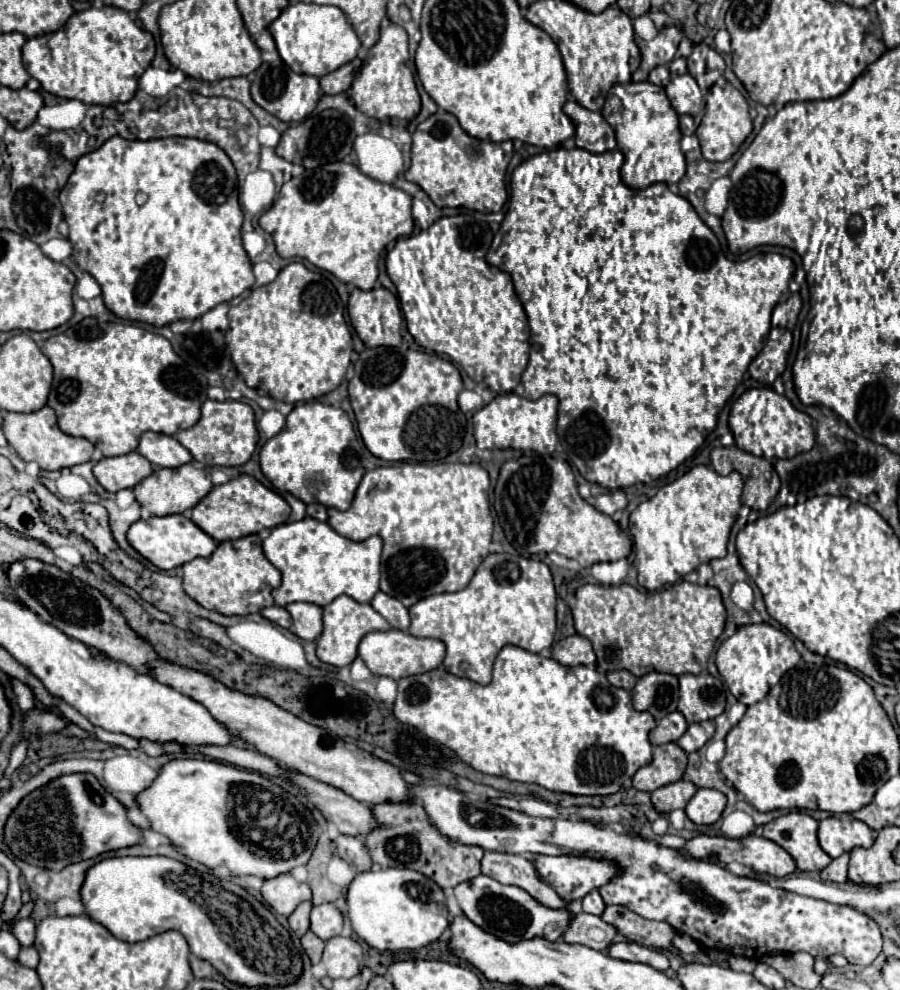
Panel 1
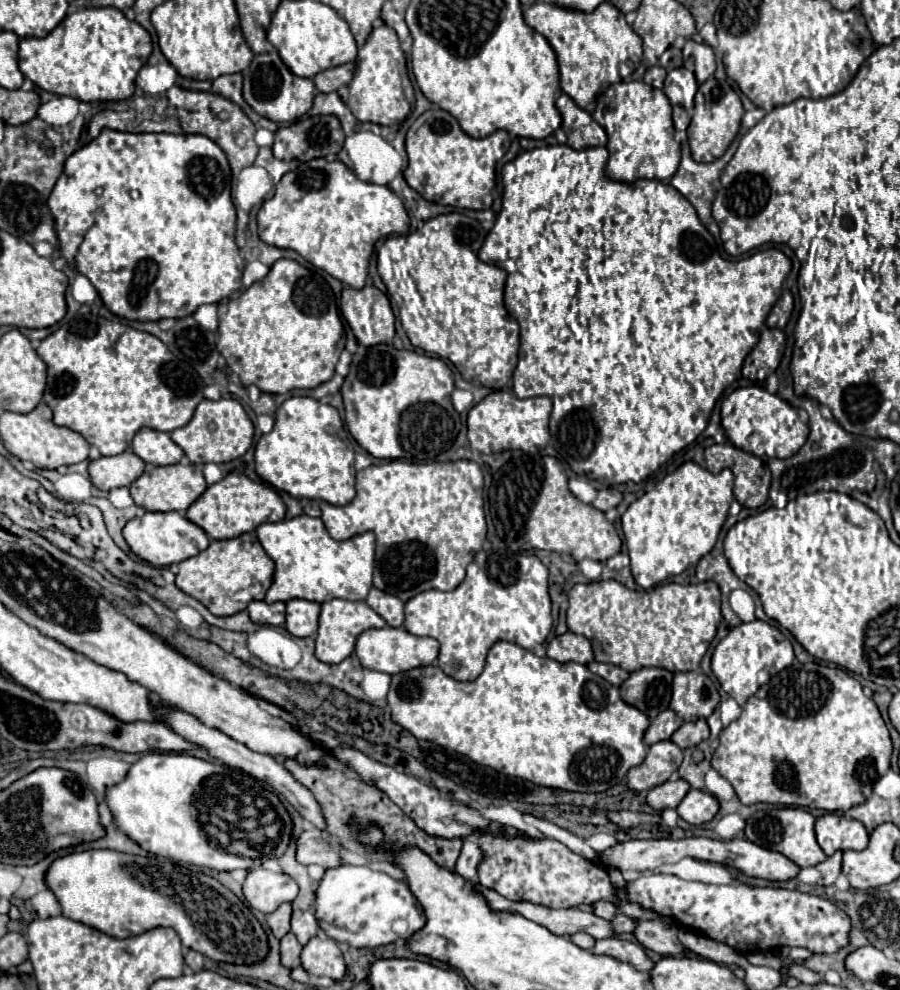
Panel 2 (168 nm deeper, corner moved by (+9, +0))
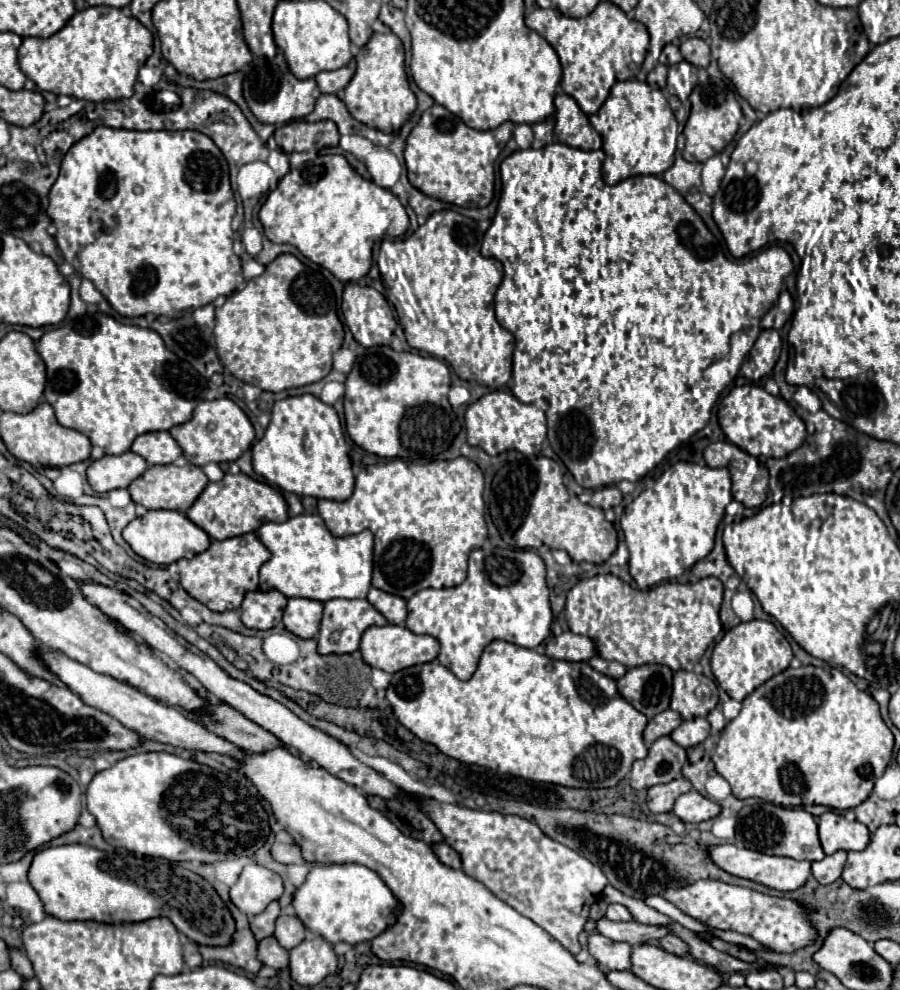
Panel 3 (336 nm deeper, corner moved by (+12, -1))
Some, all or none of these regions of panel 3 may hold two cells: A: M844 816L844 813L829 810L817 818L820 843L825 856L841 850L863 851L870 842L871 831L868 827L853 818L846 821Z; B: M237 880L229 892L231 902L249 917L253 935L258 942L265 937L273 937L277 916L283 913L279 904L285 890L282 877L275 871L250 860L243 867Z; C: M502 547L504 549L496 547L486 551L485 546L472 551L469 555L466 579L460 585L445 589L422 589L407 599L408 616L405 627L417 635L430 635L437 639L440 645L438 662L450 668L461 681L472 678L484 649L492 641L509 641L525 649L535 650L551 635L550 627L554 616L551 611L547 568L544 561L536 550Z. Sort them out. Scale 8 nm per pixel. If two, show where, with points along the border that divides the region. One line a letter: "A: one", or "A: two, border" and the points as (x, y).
A: one
B: two, border (278, 901), (273, 900), (258, 914), (249, 918)
C: one

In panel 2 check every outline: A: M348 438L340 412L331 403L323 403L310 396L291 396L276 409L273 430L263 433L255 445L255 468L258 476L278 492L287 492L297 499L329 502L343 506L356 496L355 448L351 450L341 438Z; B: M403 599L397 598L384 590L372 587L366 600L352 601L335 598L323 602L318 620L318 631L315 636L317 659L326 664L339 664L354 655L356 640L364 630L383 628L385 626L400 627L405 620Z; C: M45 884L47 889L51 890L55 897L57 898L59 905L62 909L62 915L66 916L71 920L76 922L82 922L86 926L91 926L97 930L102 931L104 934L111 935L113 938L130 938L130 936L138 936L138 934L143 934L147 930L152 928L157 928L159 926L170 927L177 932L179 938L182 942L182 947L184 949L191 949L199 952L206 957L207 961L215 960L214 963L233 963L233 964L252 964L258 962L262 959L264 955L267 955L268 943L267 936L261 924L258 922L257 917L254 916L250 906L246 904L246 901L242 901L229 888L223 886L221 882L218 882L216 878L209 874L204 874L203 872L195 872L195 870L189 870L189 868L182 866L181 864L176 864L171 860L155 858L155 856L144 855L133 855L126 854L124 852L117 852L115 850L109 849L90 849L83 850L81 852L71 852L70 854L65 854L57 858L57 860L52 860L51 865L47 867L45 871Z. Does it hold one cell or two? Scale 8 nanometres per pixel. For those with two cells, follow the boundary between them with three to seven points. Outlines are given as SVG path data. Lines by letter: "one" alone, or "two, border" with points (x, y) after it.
A: one
B: two, border (363, 601), (376, 612), (387, 625)
C: one

